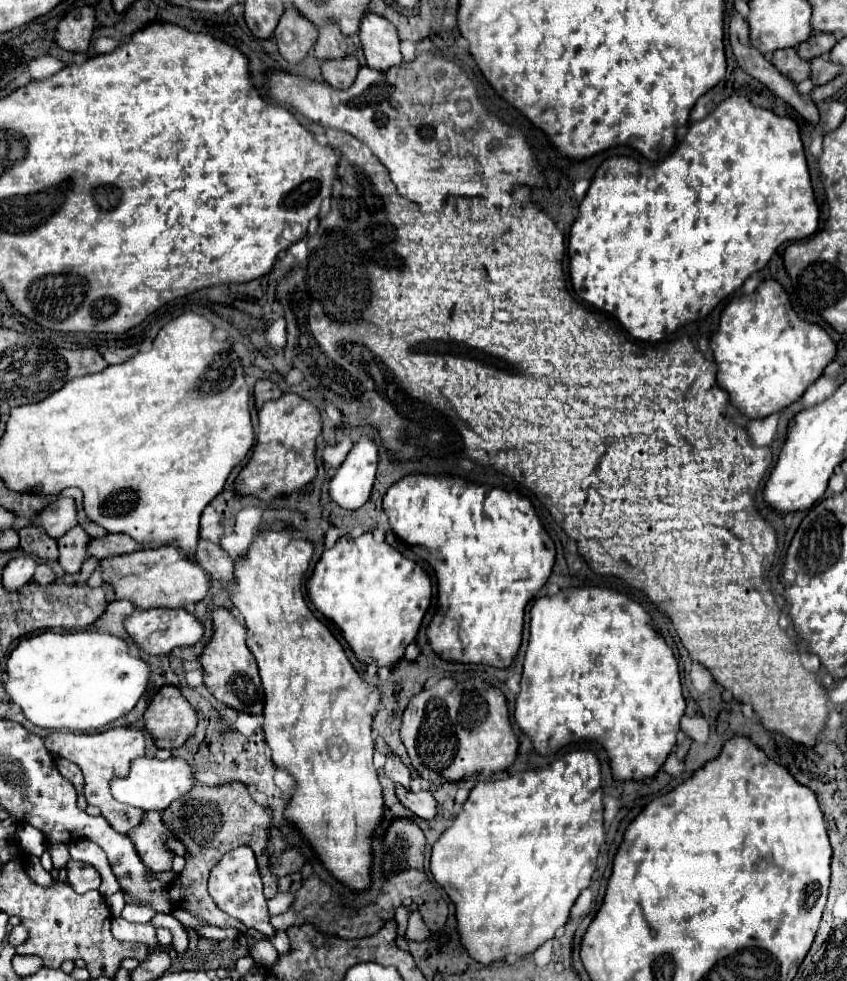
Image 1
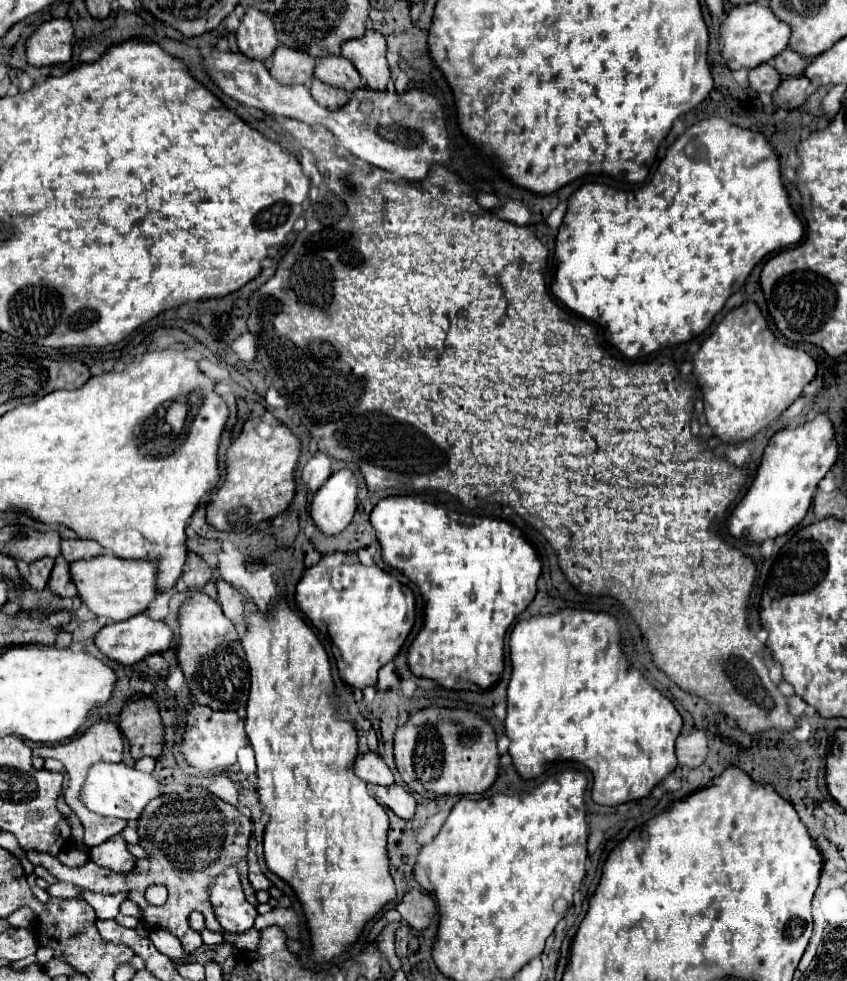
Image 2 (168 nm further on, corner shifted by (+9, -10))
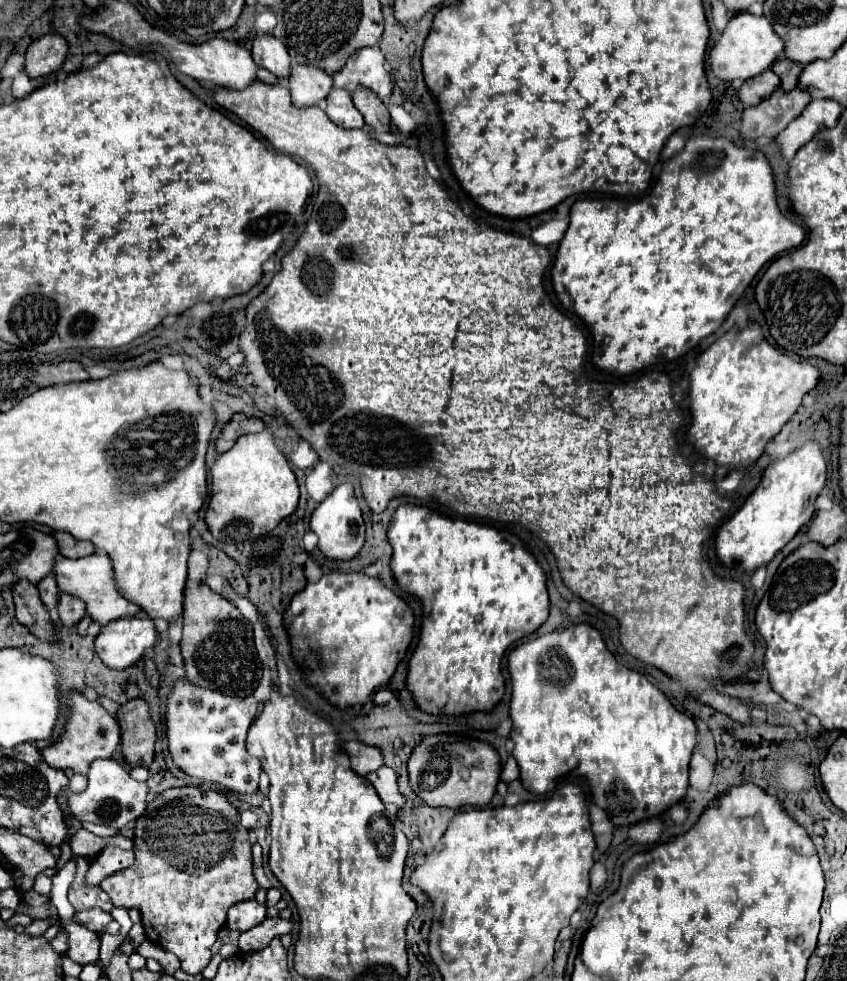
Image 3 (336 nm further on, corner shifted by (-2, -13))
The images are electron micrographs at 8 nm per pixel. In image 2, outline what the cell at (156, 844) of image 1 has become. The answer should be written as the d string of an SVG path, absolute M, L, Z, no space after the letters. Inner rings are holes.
M120 834L94 846L90 850L90 858L94 864L110 868L114 872L130 872L136 864L136 858L128 852L126 840Z

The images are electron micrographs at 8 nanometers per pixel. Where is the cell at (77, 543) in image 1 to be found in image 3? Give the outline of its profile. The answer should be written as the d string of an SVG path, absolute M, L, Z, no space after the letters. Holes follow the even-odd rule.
M61 593L57 609L59 609L59 619L65 627L77 625L81 621L81 617L85 615L85 603L69 593Z

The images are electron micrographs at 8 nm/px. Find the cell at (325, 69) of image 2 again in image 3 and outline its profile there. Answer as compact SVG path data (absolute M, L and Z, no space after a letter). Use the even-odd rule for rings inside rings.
M357 87L353 93L353 103L355 107L361 111L361 115L365 117L365 123L369 123L375 131L379 133L387 133L389 131L389 111L383 105L383 101L367 87Z

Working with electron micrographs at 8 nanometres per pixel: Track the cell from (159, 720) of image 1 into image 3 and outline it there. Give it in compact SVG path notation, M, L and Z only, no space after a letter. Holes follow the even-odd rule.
M127 701L117 713L117 721L121 727L121 747L127 763L131 767L151 765L155 759L157 727L151 719L147 701Z

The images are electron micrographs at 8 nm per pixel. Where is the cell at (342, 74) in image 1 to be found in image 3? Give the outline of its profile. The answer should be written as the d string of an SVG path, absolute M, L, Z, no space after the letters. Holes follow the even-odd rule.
M331 89L331 93L327 95L327 109L325 113L329 115L329 119L345 129L361 129L363 115L355 109L351 95L345 89Z

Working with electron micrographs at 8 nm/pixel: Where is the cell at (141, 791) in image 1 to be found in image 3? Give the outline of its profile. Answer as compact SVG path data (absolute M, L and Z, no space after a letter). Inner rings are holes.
M95 759L89 767L87 779L89 781L85 791L67 795L69 809L81 823L91 821L91 823L103 823L115 829L123 829L127 823L139 819L145 813L149 801L147 783L131 779L131 775L115 759Z

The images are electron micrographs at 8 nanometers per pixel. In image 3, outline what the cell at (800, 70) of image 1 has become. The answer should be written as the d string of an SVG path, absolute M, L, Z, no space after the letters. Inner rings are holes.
M765 71L745 81L743 87L739 89L739 97L745 105L757 105L763 99L767 99L779 85L781 85L781 79L773 75L773 71Z

